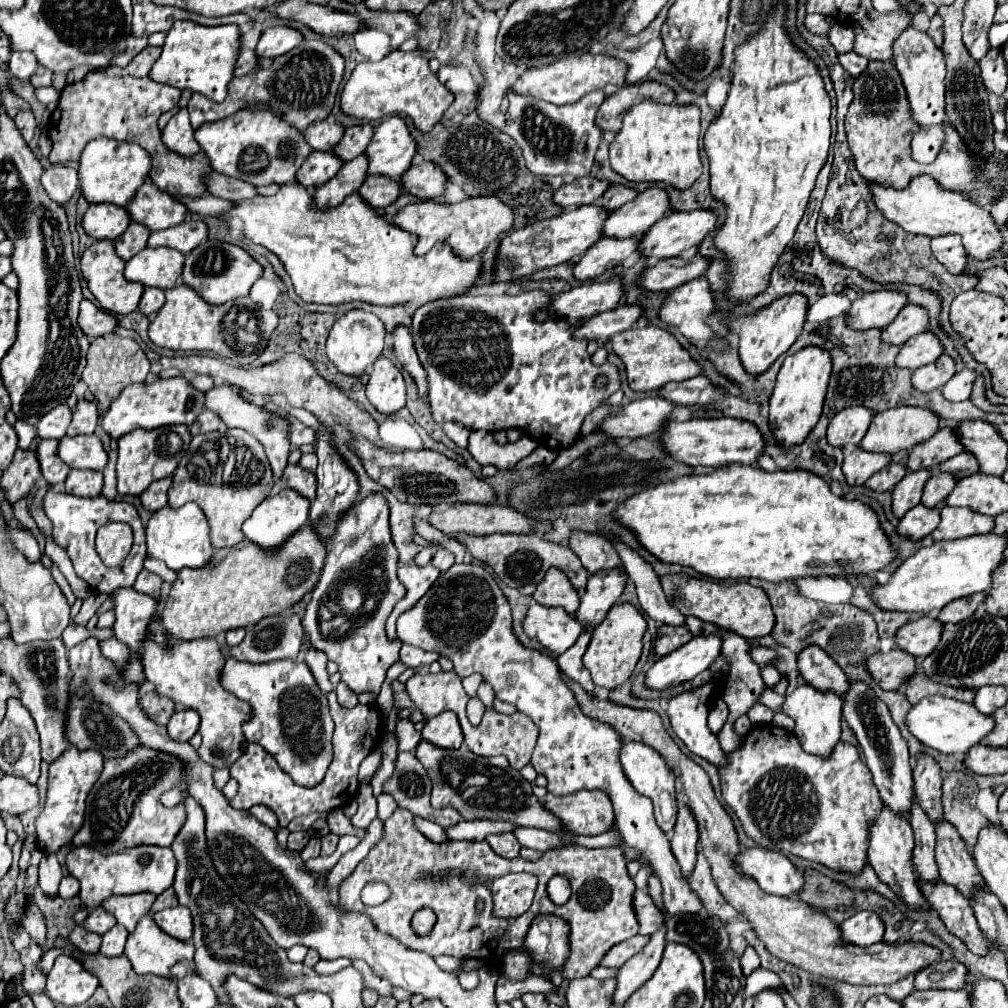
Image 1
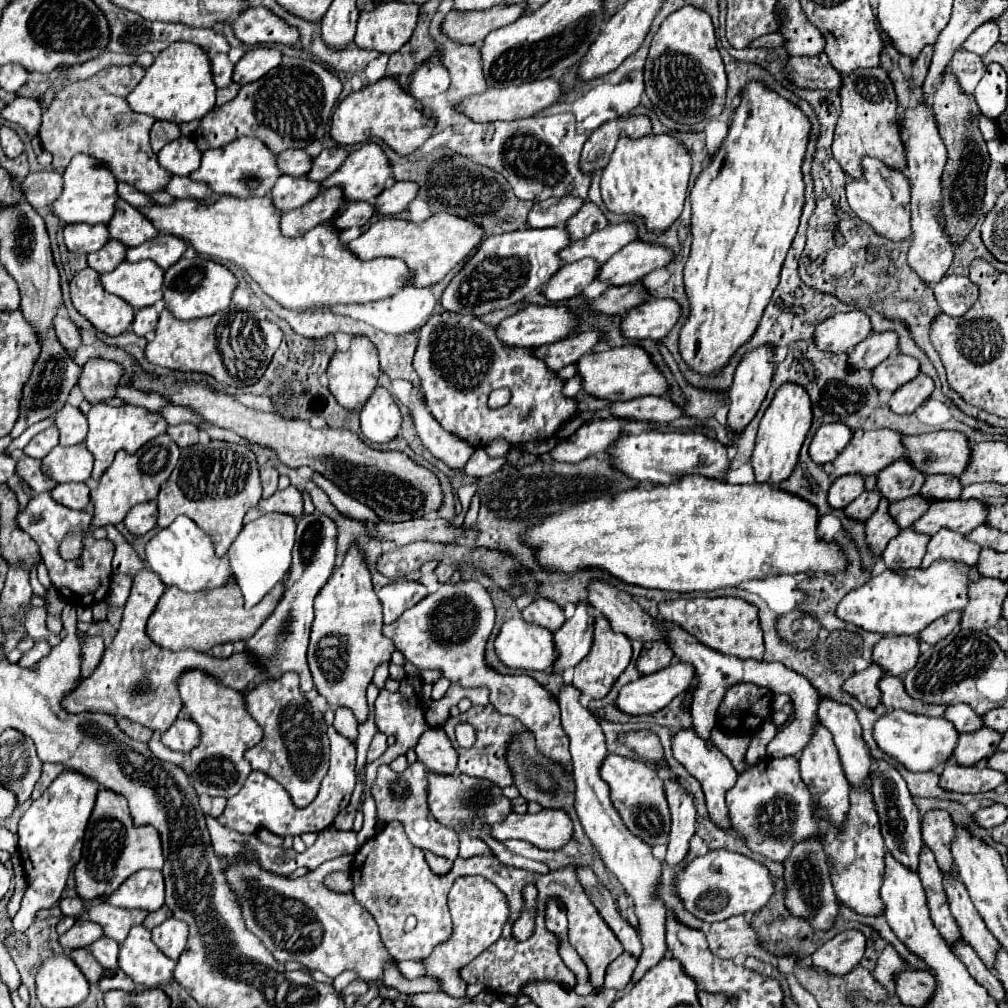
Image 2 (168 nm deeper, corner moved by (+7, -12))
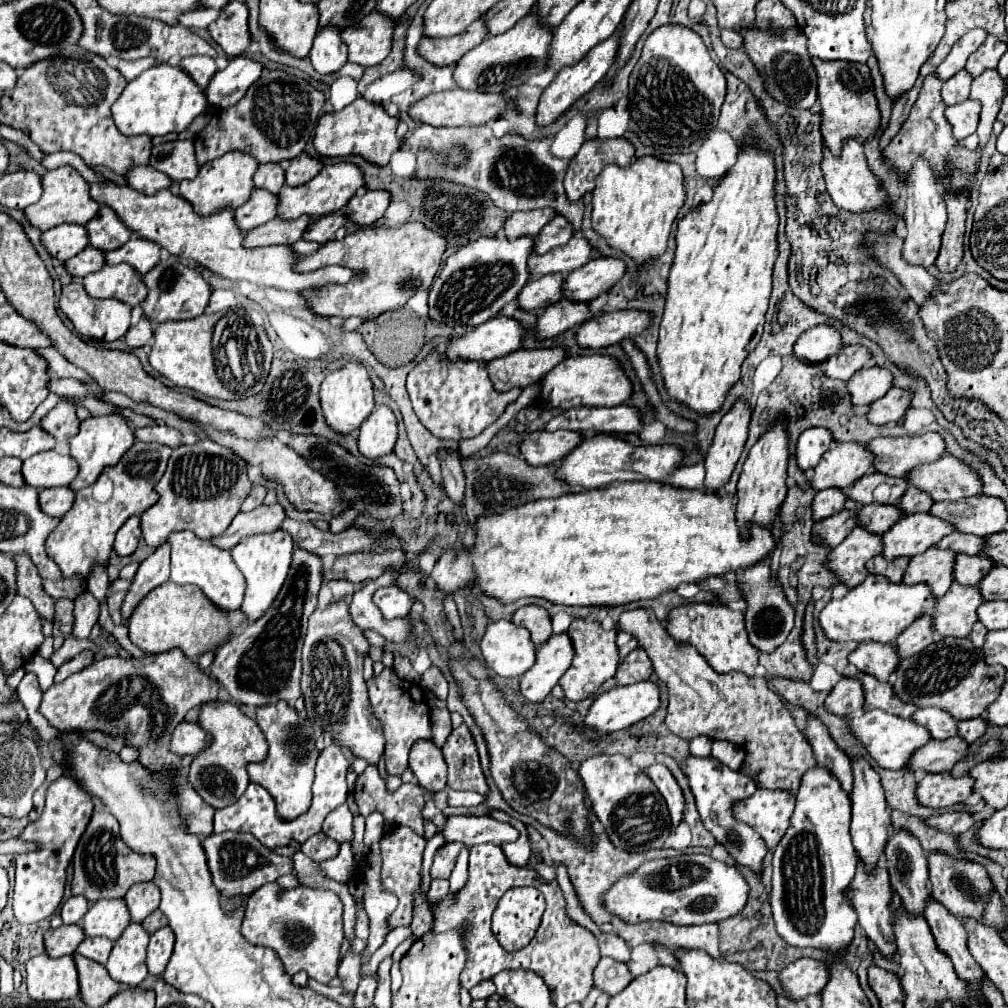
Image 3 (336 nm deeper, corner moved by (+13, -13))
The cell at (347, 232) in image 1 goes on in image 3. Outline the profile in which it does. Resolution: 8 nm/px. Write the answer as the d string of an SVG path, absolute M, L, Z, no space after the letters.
M92 184L90 194L96 202L108 204L124 220L124 224L136 230L142 238L158 242L174 256L192 258L200 266L230 280L246 280L260 288L304 292L312 288L322 288L326 284L346 284L356 278L356 272L346 266L324 266L314 272L296 272L298 254L292 250L292 246L246 248L246 232L236 226L234 208L224 208L210 216L200 216L188 200L180 198L172 190L160 190L152 196L146 196L142 192L136 192L134 188L116 184Z

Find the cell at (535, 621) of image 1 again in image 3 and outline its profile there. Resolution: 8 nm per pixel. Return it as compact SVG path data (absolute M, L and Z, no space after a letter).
M510 620L492 622L480 642L484 660L502 678L518 678L536 662L536 644L528 630Z

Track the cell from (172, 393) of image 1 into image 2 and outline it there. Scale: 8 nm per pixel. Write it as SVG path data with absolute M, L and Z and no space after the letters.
M98 403L88 413L88 427L90 431L86 437L86 447L94 455L92 479L100 479L100 475L110 467L110 463L114 461L114 455L120 449L124 449L126 453L136 453L144 443L148 443L150 439L166 431L166 421L158 413L140 409L140 407L132 407L132 405L112 407L112 405Z

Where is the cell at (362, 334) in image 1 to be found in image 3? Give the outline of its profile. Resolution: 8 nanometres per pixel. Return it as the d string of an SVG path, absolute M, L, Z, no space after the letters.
M348 362L346 366L330 372L322 386L320 386L320 402L324 410L326 422L342 434L348 434L356 430L364 418L374 410L374 396L372 396L372 380L368 376L368 370L360 366L360 362Z

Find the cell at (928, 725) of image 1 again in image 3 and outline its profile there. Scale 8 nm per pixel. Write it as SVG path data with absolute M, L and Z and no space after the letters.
M870 710L870 712L864 712L862 716L852 716L848 718L848 726L856 734L856 738L866 746L868 754L878 762L878 766L886 770L906 768L908 758L912 758L912 752L916 752L920 746L930 742L928 730L924 730L924 726L912 720L896 718L894 714L884 714L882 710Z

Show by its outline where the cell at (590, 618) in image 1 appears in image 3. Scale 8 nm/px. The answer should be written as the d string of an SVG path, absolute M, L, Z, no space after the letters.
M554 634L536 652L536 664L526 670L520 690L530 702L542 702L572 664L572 640L568 634Z

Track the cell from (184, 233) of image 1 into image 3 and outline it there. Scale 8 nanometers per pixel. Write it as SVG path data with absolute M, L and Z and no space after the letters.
M132 236L124 246L106 254L106 264L130 264L138 274L146 274L160 260L160 246L156 242L144 242L140 236Z

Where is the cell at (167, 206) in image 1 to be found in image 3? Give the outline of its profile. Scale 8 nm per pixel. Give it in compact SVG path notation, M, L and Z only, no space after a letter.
M100 206L96 218L86 224L86 230L90 244L104 252L116 250L124 246L128 238L132 238L132 230L128 230L128 226L124 226L124 222L116 218L116 212L110 206Z

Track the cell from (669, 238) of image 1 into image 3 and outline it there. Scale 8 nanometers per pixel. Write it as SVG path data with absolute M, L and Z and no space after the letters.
M596 258L578 270L572 270L564 280L564 298L588 302L608 292L626 274L626 264L620 258Z

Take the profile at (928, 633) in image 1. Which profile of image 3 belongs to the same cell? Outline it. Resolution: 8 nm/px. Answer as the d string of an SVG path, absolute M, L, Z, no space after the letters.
M864 642L850 656L850 664L854 664L860 672L876 676L880 682L888 682L888 676L896 670L900 656L894 644L882 642Z

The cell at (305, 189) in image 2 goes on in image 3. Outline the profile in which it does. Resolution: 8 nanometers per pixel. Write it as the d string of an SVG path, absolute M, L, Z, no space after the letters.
M254 190L250 200L236 208L236 222L242 230L252 230L256 226L262 226L264 222L272 220L276 216L278 206L276 194L268 194L268 190Z

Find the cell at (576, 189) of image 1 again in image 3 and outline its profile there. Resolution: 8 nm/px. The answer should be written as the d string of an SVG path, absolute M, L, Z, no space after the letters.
M532 210L532 212L514 212L504 224L506 238L520 236L538 236L538 232L556 216L554 210Z

